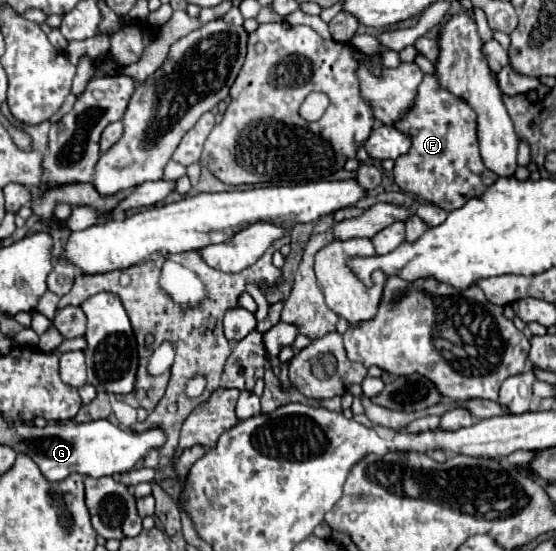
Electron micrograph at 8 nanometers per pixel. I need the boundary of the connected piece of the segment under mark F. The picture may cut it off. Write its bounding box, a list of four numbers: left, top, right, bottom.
[393,74,497,212]

